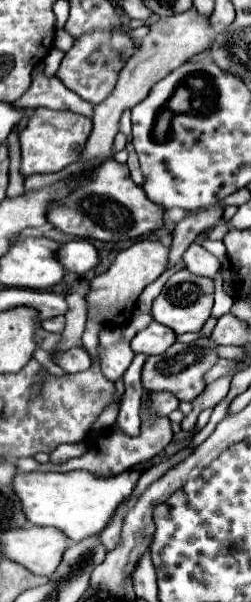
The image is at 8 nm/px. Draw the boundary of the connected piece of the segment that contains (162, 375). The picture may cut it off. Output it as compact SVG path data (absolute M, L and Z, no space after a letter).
M198 337L192 343L174 343L168 351L156 357L148 357L142 369L142 385L146 385L148 391L170 391L180 401L194 401L204 389L204 375L218 363L216 353L216 341L210 337Z

